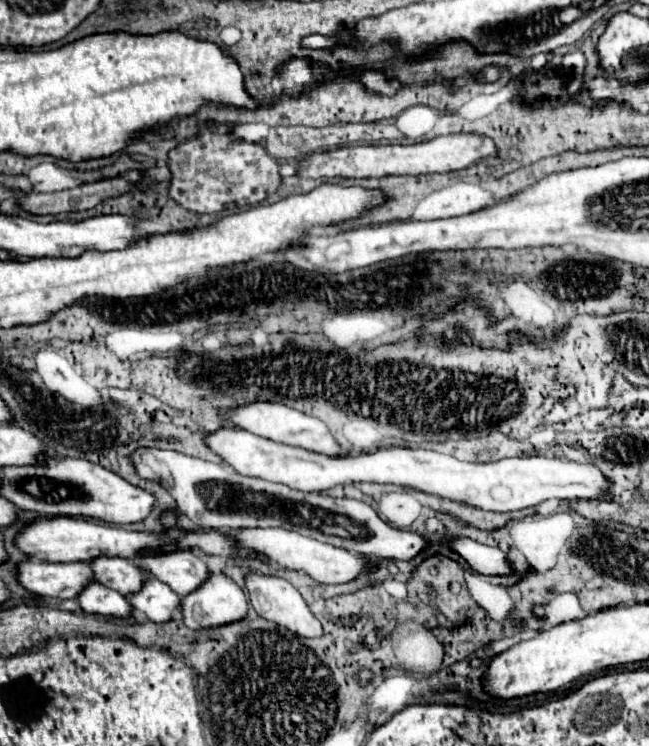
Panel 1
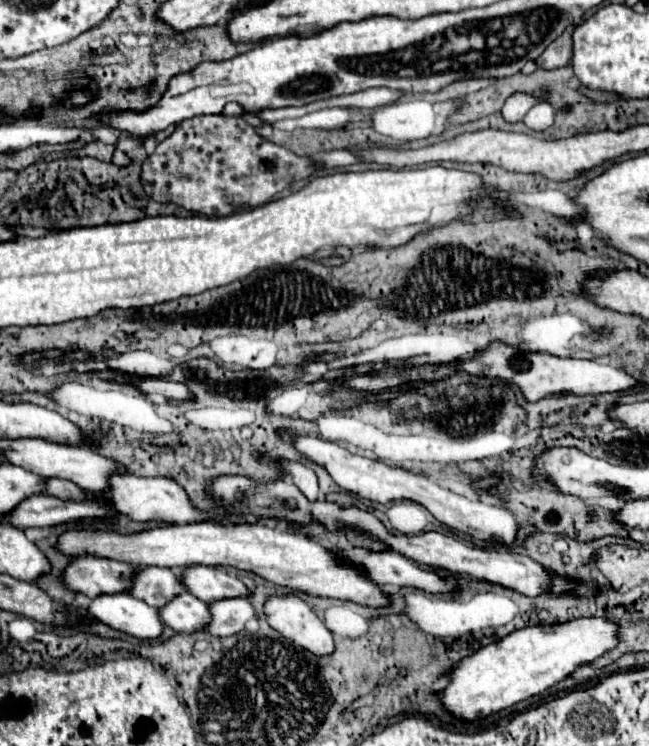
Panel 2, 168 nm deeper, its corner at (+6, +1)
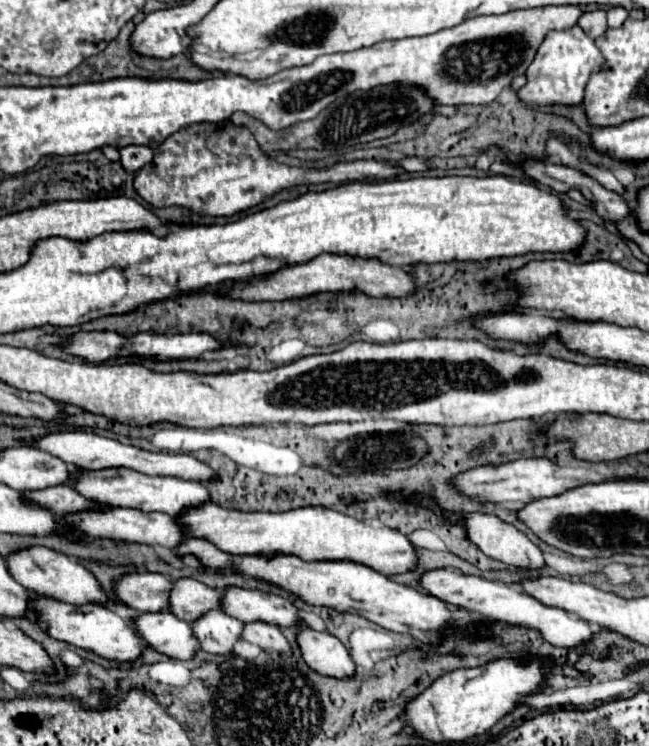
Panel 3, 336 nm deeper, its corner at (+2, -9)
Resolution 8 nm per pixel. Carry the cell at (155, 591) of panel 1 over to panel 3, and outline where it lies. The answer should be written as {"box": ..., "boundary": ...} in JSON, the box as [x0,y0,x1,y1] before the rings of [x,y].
{"box":[193,610,243,656],"boundary":[[[211,610],[193,624],[201,648],[219,656],[233,656],[233,646],[241,638],[243,622],[227,616],[223,610]]]}

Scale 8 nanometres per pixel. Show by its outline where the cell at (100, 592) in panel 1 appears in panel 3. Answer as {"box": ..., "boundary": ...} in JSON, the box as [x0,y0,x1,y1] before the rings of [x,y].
{"box":[135,610,201,660],"boundary":[[[169,610],[157,614],[139,614],[135,624],[141,638],[169,658],[191,660],[201,648],[197,636],[193,634],[193,624],[177,618]]]}

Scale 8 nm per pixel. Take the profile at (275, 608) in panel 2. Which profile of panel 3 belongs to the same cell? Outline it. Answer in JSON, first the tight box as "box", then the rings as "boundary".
{"box":[297,628,355,680],"boundary":[[[303,628],[297,640],[307,666],[311,666],[311,670],[315,670],[317,674],[337,680],[355,676],[355,662],[351,654],[341,644],[341,640],[337,640],[329,632]]]}

